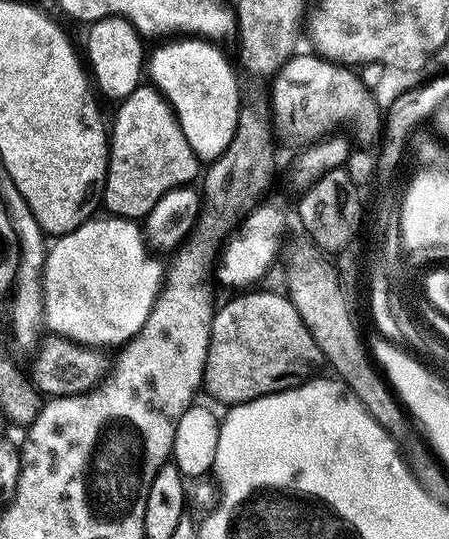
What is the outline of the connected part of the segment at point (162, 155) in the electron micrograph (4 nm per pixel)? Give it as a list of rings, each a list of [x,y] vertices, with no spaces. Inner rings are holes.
[[[152,84],[138,85],[131,95],[120,98],[118,105],[121,106],[117,109],[117,118],[111,121],[111,149],[114,154],[125,153],[127,164],[137,164],[137,173],[141,178],[137,181],[137,189],[117,189],[117,165],[110,163],[105,188],[99,197],[105,200],[106,214],[144,219],[167,191],[179,189],[182,185],[193,185],[203,165],[195,151],[191,151],[191,143],[187,143],[187,135],[183,135],[183,127],[179,127],[173,108]]]

